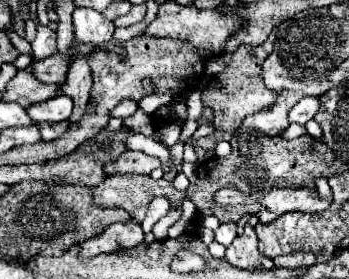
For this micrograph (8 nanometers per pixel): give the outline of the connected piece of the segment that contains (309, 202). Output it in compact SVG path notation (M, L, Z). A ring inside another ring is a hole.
M308 187L262 191L262 221L259 219L259 222L270 223L290 211L318 213L328 209L330 203L332 203L332 195L320 197L316 189L308 189Z

